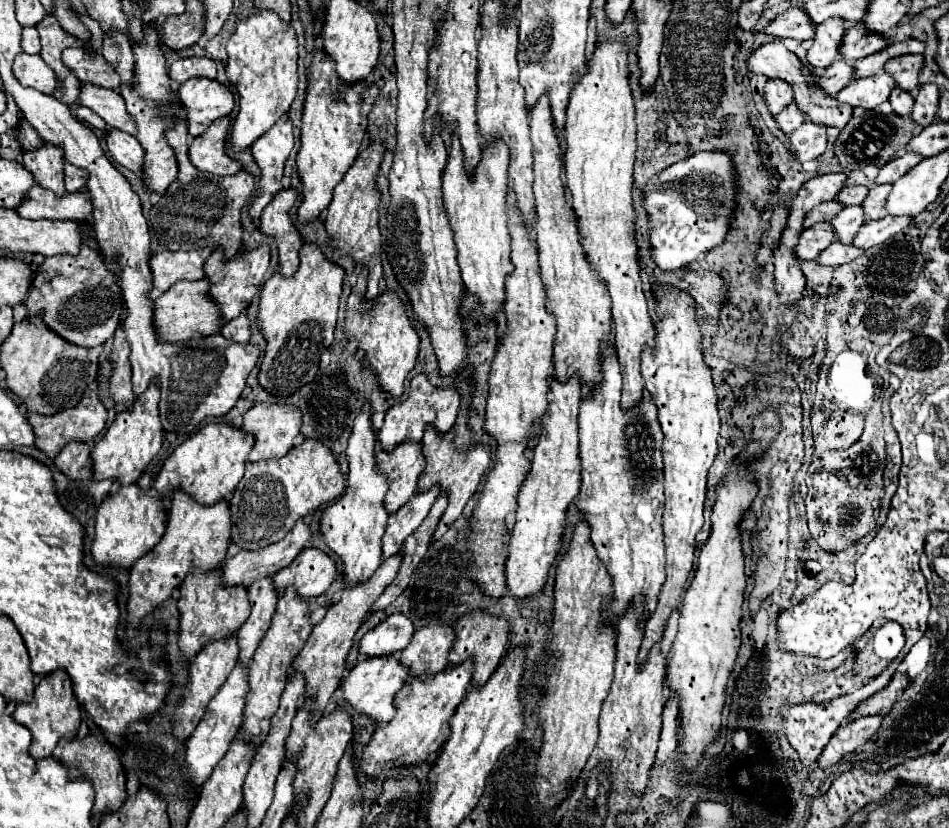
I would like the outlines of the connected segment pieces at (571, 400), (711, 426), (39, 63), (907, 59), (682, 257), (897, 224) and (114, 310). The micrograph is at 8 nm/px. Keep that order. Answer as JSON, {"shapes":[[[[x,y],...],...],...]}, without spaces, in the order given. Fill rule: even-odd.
{"shapes":[[[[550,381],[548,413],[540,419],[540,437],[534,447],[532,469],[524,479],[518,495],[516,523],[510,535],[510,553],[506,559],[506,585],[514,597],[528,597],[542,589],[552,567],[560,537],[566,527],[566,507],[576,499],[580,489],[580,439],[578,439],[578,405],[582,399],[580,381],[560,385]]],[[[656,285],[650,303],[654,307],[654,345],[642,351],[642,377],[646,389],[656,399],[658,421],[664,433],[664,543],[666,543],[666,581],[658,595],[656,611],[650,613],[644,625],[644,641],[638,659],[644,661],[652,645],[662,637],[662,629],[678,603],[680,589],[692,571],[696,533],[702,529],[706,475],[718,453],[720,417],[718,397],[712,383],[712,369],[704,363],[702,331],[696,317],[696,303],[686,291],[670,285]]],[[[18,55],[14,61],[14,75],[26,87],[34,87],[46,95],[54,95],[60,87],[56,73],[40,55]]],[[[900,55],[900,57],[890,59],[884,69],[896,79],[898,87],[906,91],[916,91],[920,89],[918,77],[922,73],[922,67],[924,67],[922,55]]],[[[702,151],[654,175],[644,191],[644,207],[650,213],[652,257],[660,269],[670,271],[690,265],[724,243],[738,205],[738,173],[730,153]]],[[[886,215],[884,219],[878,219],[878,221],[870,221],[858,231],[858,235],[854,237],[854,245],[864,249],[880,245],[886,239],[900,233],[904,227],[908,227],[910,221],[912,217],[892,217],[892,215]]],[[[82,245],[82,251],[76,257],[48,257],[38,267],[32,285],[34,289],[26,299],[28,317],[44,311],[46,325],[66,341],[82,347],[98,347],[114,335],[122,313],[122,289],[118,287],[114,273],[108,273],[98,249]]]]}

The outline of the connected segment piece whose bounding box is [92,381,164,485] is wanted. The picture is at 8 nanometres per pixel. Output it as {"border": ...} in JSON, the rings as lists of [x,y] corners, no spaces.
{"border":[[[152,381],[152,385],[144,391],[144,395],[136,397],[132,403],[132,409],[122,409],[102,441],[98,441],[92,447],[92,461],[94,461],[94,479],[106,479],[112,477],[124,485],[138,481],[146,465],[152,461],[152,457],[160,451],[164,431],[160,425],[160,385]]]}

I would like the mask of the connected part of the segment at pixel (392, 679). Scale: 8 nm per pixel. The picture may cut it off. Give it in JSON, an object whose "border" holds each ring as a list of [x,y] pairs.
{"border":[[[366,657],[356,663],[356,667],[350,671],[350,675],[342,681],[344,687],[344,699],[356,707],[360,713],[370,715],[378,725],[388,723],[396,715],[396,693],[404,687],[408,681],[408,667],[392,657]]]}

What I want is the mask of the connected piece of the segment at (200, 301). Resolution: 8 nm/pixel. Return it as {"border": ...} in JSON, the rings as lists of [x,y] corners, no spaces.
{"border":[[[180,281],[172,285],[160,299],[154,301],[154,325],[166,341],[186,341],[194,337],[208,337],[222,329],[220,307],[208,297],[208,281]]]}

